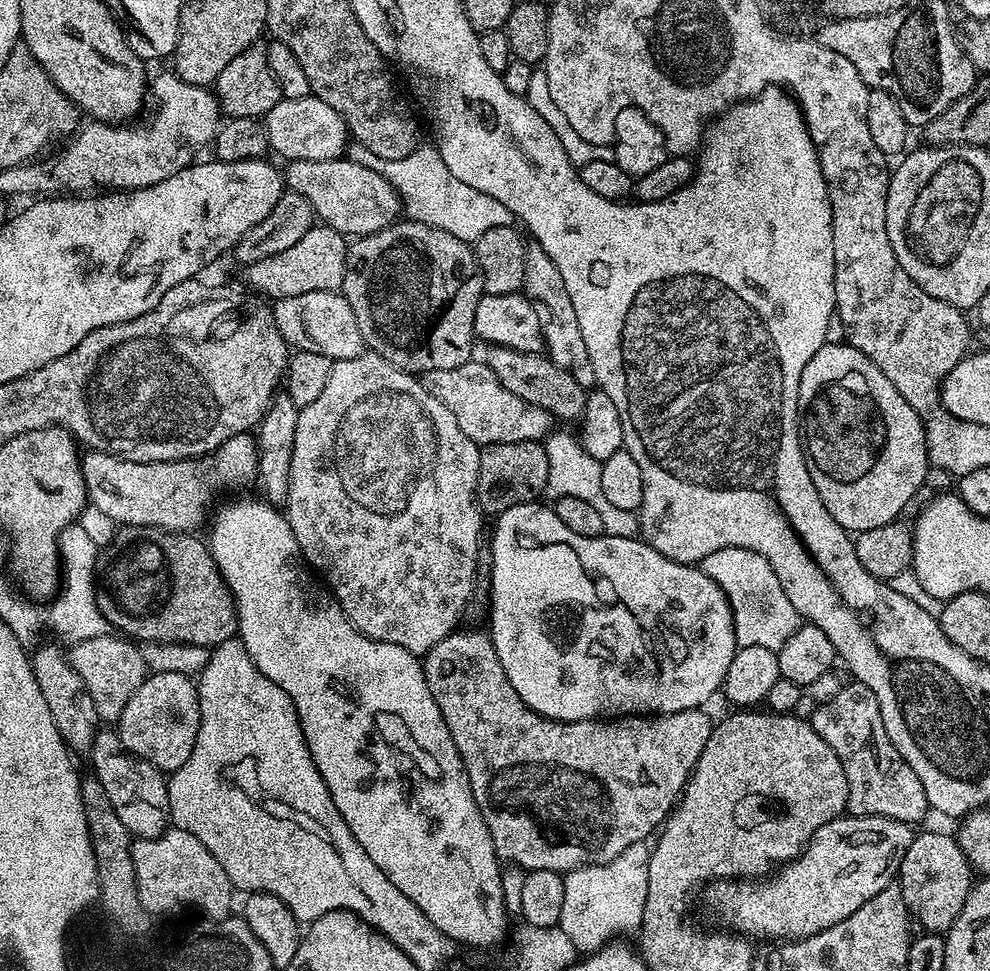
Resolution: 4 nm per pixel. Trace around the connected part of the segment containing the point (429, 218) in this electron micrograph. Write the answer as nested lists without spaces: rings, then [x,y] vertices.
[[[352,142],[346,149],[347,159],[358,162],[358,166],[367,166],[374,174],[382,174],[390,186],[400,196],[402,212],[409,220],[417,220],[419,224],[434,226],[438,230],[446,230],[446,234],[454,234],[454,238],[475,242],[486,234],[486,230],[494,230],[494,226],[509,226],[514,217],[502,202],[490,198],[490,194],[482,194],[482,190],[474,190],[466,186],[466,182],[454,178],[450,170],[446,170],[446,162],[442,162],[439,147],[424,148],[418,146],[406,158],[378,158],[366,146]]]

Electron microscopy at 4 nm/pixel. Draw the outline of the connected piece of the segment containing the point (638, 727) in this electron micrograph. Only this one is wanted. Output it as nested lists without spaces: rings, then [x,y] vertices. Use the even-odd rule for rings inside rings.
[[[454,631],[446,638],[442,638],[442,642],[438,642],[438,646],[431,648],[423,657],[422,663],[426,682],[430,686],[430,694],[434,694],[434,702],[438,702],[438,710],[442,710],[442,718],[450,730],[450,738],[454,738],[454,746],[464,763],[464,773],[468,779],[472,797],[486,822],[486,830],[490,830],[494,850],[505,865],[517,864],[518,867],[524,868],[525,873],[534,870],[554,870],[561,874],[567,874],[575,868],[581,868],[587,864],[610,862],[614,858],[618,858],[618,854],[622,854],[622,850],[626,850],[632,844],[647,841],[649,839],[647,836],[651,837],[663,825],[680,793],[684,791],[684,785],[692,775],[692,767],[698,762],[714,727],[714,720],[704,713],[703,707],[681,712],[579,720],[578,722],[548,720],[544,716],[539,716],[534,710],[530,710],[526,706],[526,702],[522,702],[522,698],[518,698],[518,690],[514,690],[514,686],[510,686],[510,678],[506,678],[506,670],[502,670],[502,662],[498,662],[498,654],[492,645],[492,637],[487,631]]]

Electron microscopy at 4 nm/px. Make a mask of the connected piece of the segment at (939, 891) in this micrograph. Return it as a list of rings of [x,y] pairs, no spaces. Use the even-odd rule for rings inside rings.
[[[924,832],[913,835],[910,850],[900,863],[898,883],[902,890],[902,898],[906,898],[906,906],[911,919],[921,924],[928,934],[947,934],[954,926],[958,914],[962,914],[962,906],[968,893],[972,891],[974,873],[968,865],[968,859],[958,846],[955,835],[944,832]]]

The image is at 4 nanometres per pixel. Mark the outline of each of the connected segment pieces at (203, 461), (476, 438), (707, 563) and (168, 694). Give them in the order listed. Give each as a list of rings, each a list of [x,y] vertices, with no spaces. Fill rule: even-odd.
[[[243,432],[218,446],[214,451],[200,459],[171,460],[170,462],[130,462],[120,456],[108,456],[105,452],[88,450],[80,461],[80,473],[84,475],[84,485],[88,491],[88,504],[96,507],[116,526],[150,526],[167,532],[195,533],[200,523],[205,523],[204,507],[208,504],[208,495],[215,488],[244,488],[255,481],[258,470],[255,435]]]
[[[483,362],[454,366],[454,370],[430,370],[419,377],[419,382],[454,414],[454,422],[462,426],[462,434],[481,446],[527,440],[540,442],[553,431],[554,417],[549,412],[518,398],[518,394],[510,394]]]
[[[745,548],[714,550],[714,554],[702,562],[702,571],[720,587],[722,594],[726,594],[732,611],[737,649],[764,646],[779,650],[786,638],[800,628],[802,617],[794,606],[790,606],[790,598],[786,598],[786,590],[782,590],[778,574],[774,574],[770,562],[766,562],[762,554]]]
[[[156,672],[145,675],[138,690],[130,694],[118,721],[118,735],[127,752],[171,774],[190,758],[199,725],[200,693],[193,677],[184,672]]]

